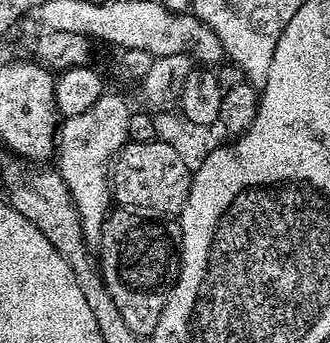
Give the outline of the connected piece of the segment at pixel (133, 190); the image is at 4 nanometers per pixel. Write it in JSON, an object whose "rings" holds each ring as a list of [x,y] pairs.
{"rings":[[[160,140],[138,143],[129,141],[120,150],[114,161],[114,172],[110,180],[117,202],[133,205],[136,209],[149,209],[152,213],[179,214],[188,201],[192,186],[193,170],[183,163],[181,157],[170,145]]]}

